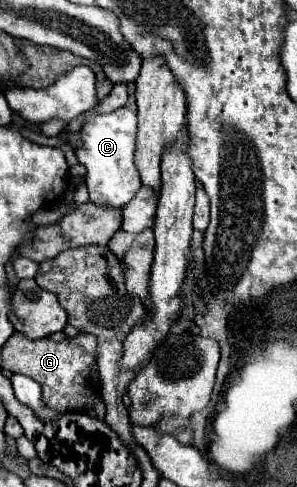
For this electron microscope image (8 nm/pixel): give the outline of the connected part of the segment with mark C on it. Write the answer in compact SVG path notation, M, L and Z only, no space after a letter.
M128 107L116 109L104 115L90 115L78 133L76 141L76 157L78 163L86 167L86 185L90 191L90 201L98 205L124 207L136 195L142 185L134 155L136 155L136 131L138 131L138 115Z

